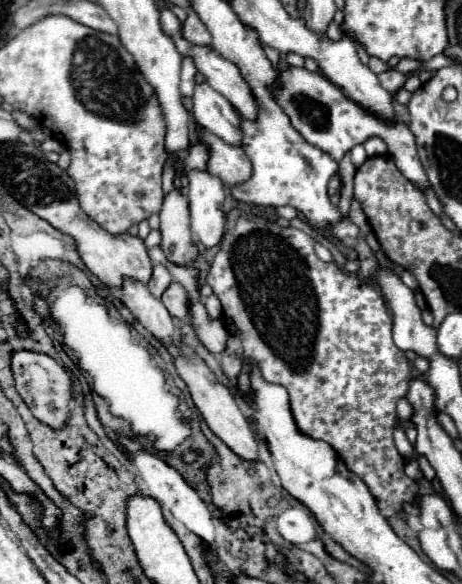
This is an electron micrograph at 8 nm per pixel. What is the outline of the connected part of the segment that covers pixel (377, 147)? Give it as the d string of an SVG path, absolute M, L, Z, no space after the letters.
M367 138L365 142L363 142L363 146L365 146L365 150L367 150L367 154L369 156L385 156L387 154L387 144L383 142L383 140L379 140L379 138Z

